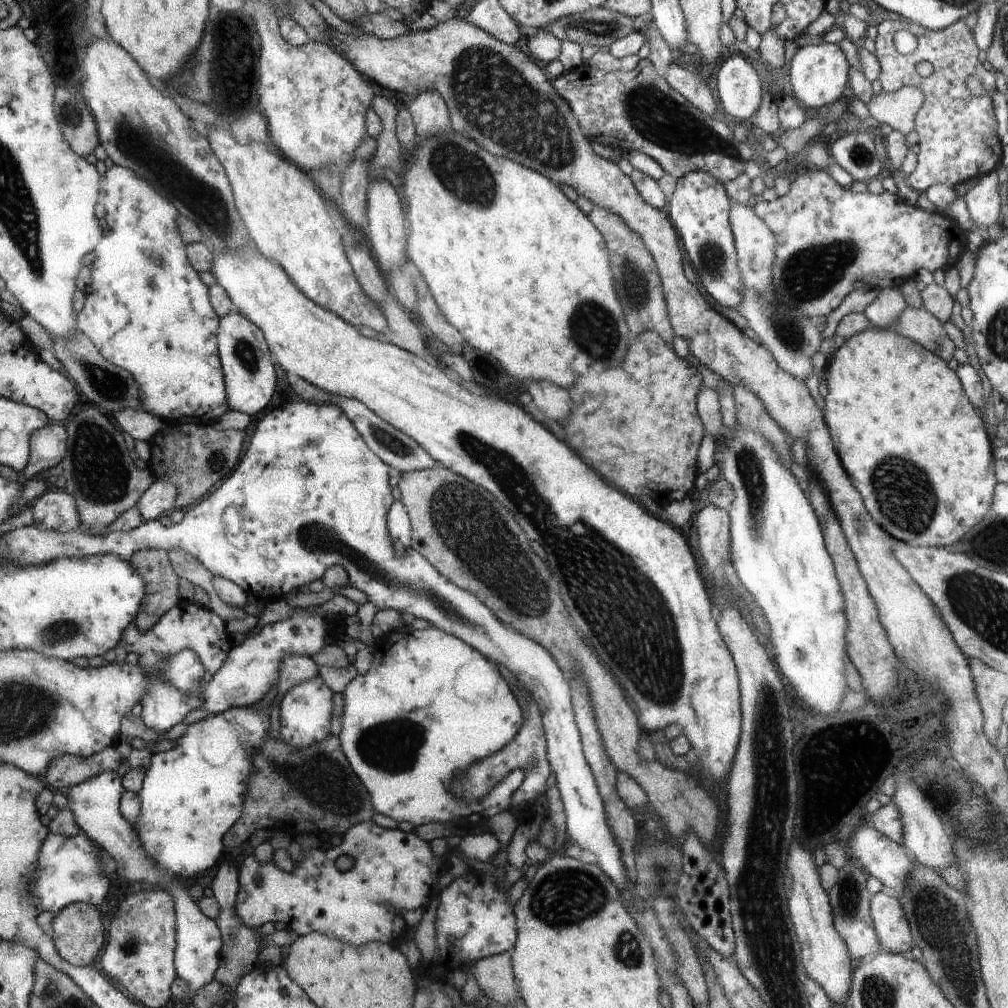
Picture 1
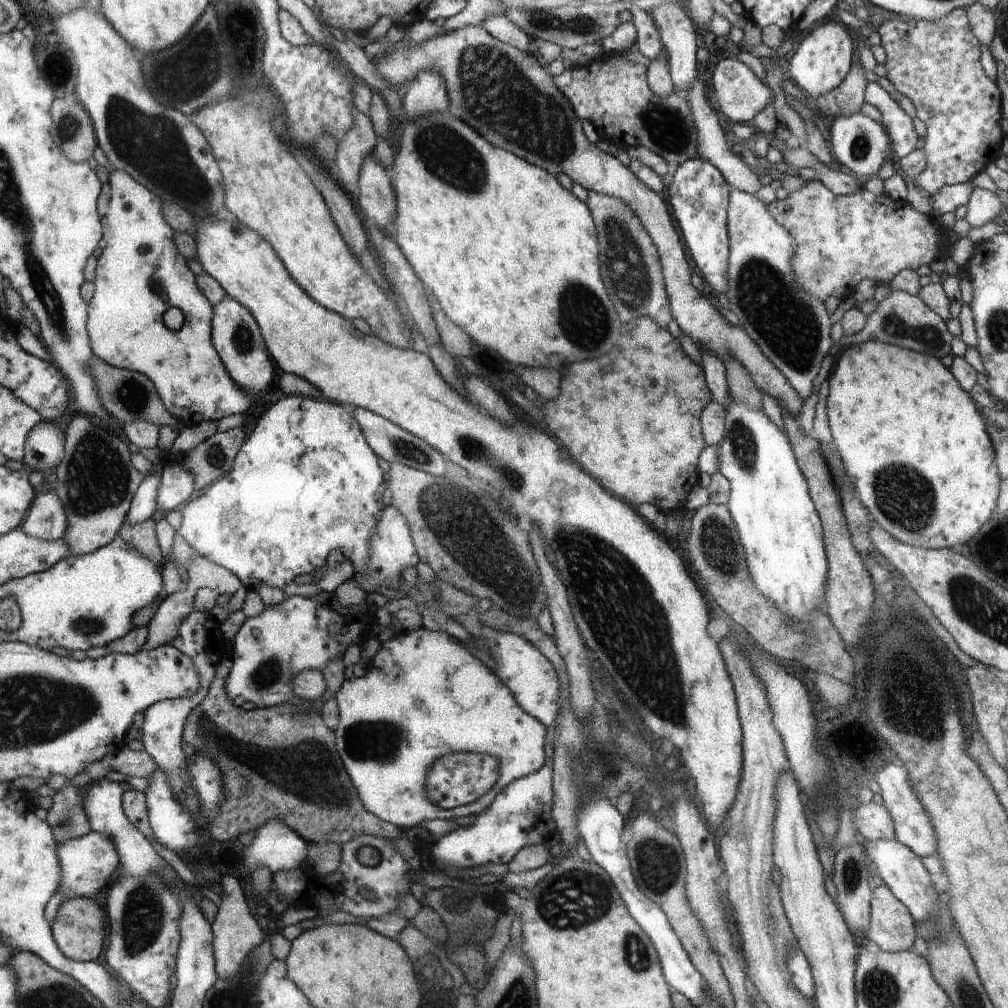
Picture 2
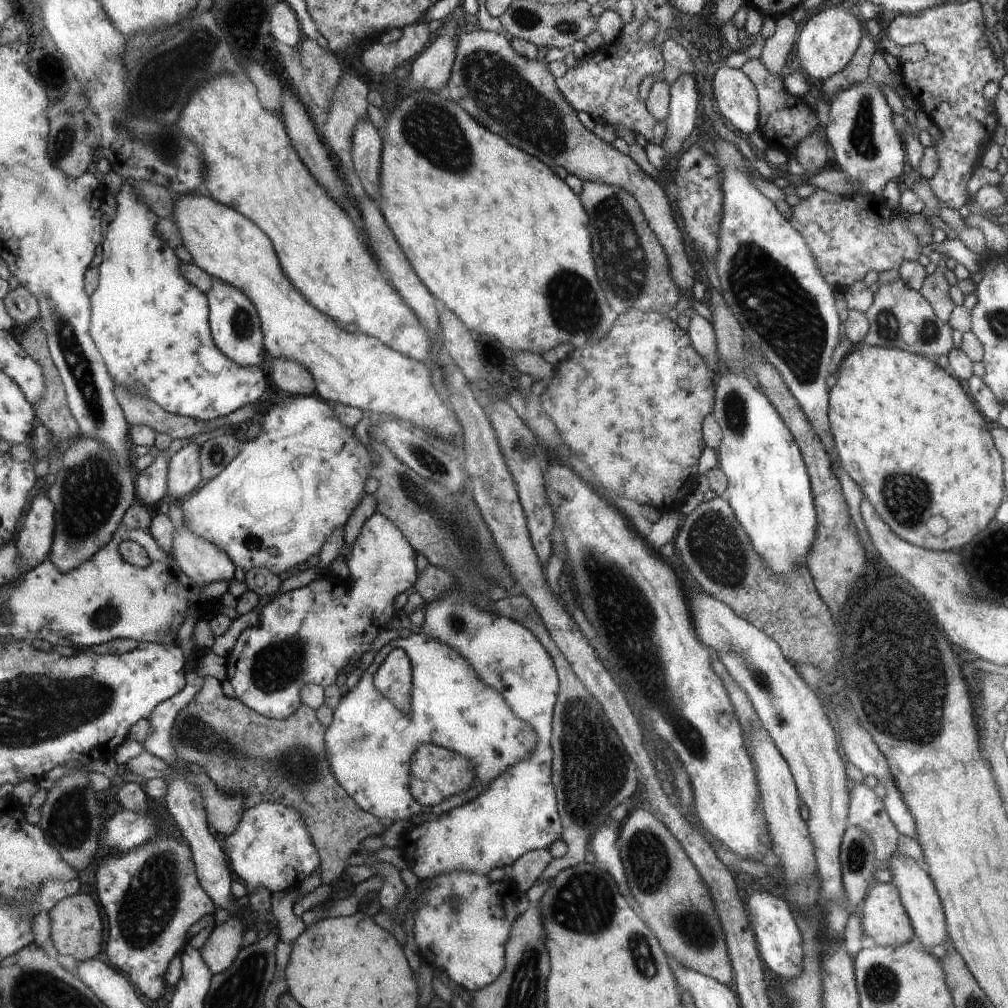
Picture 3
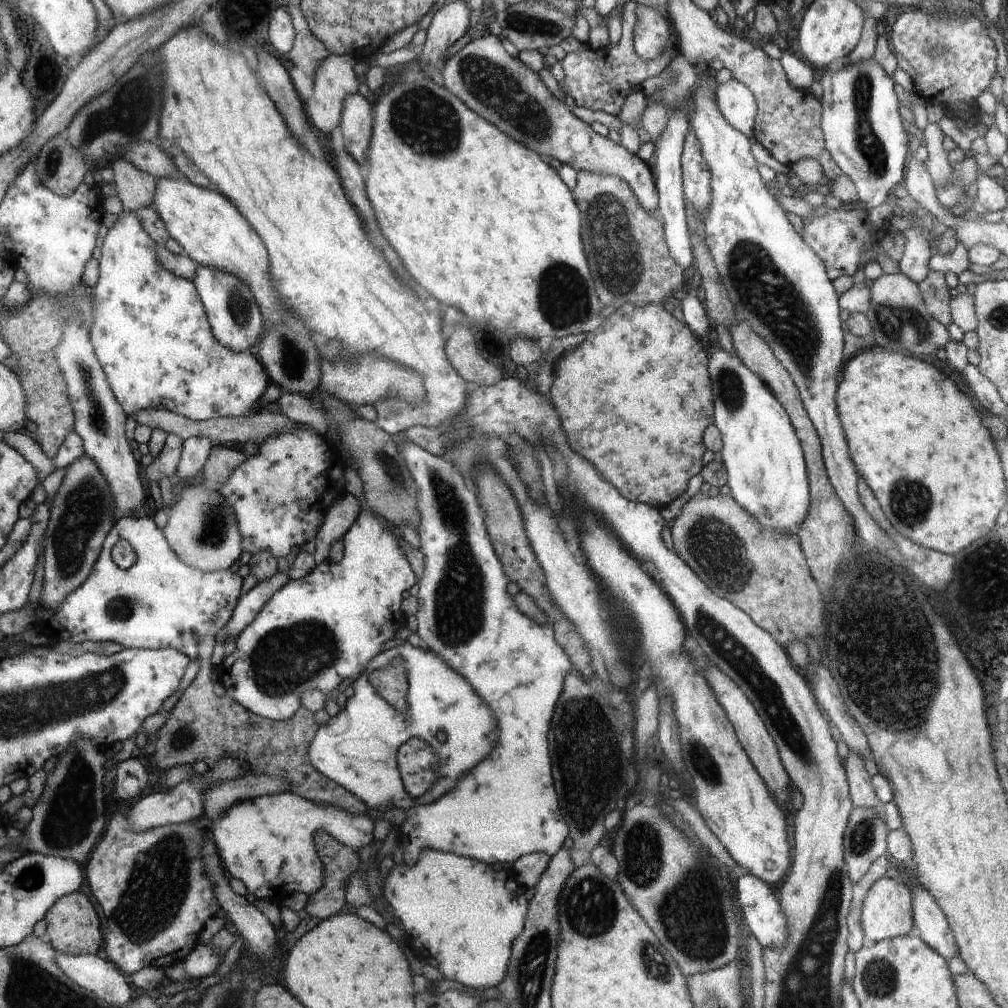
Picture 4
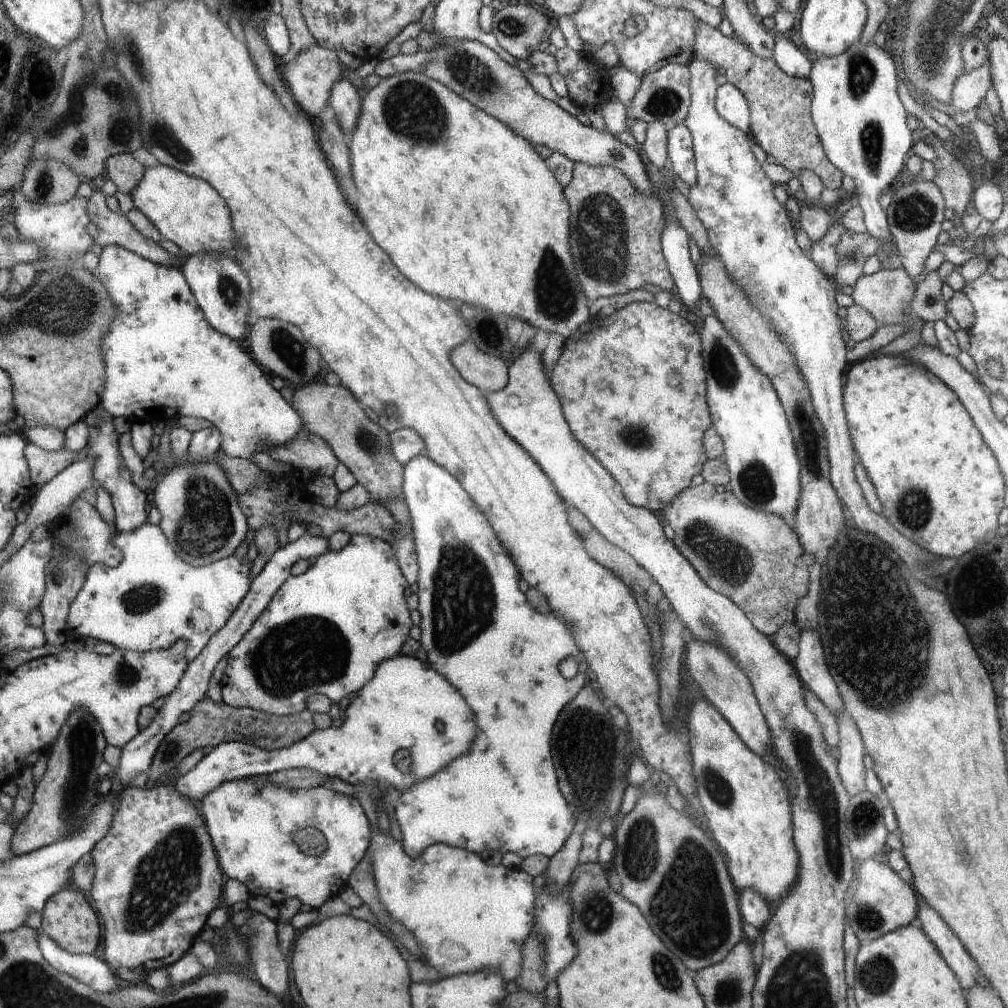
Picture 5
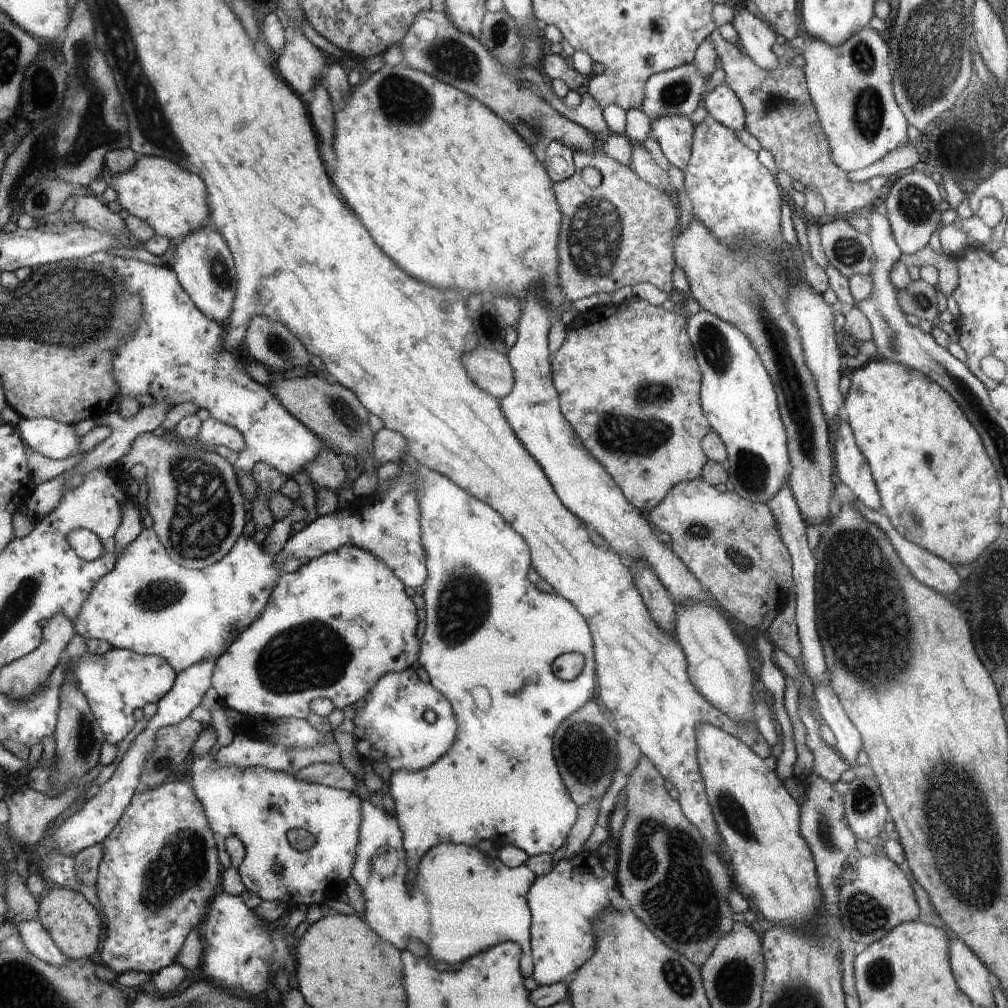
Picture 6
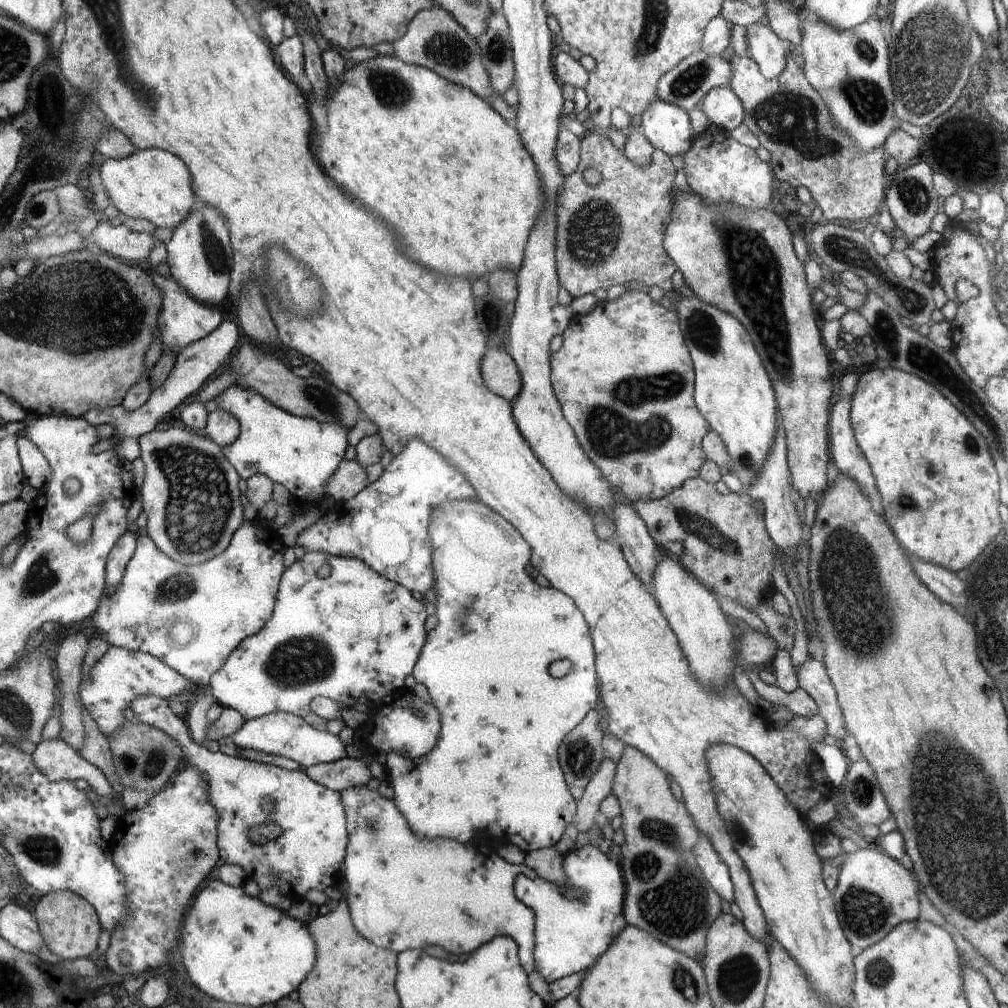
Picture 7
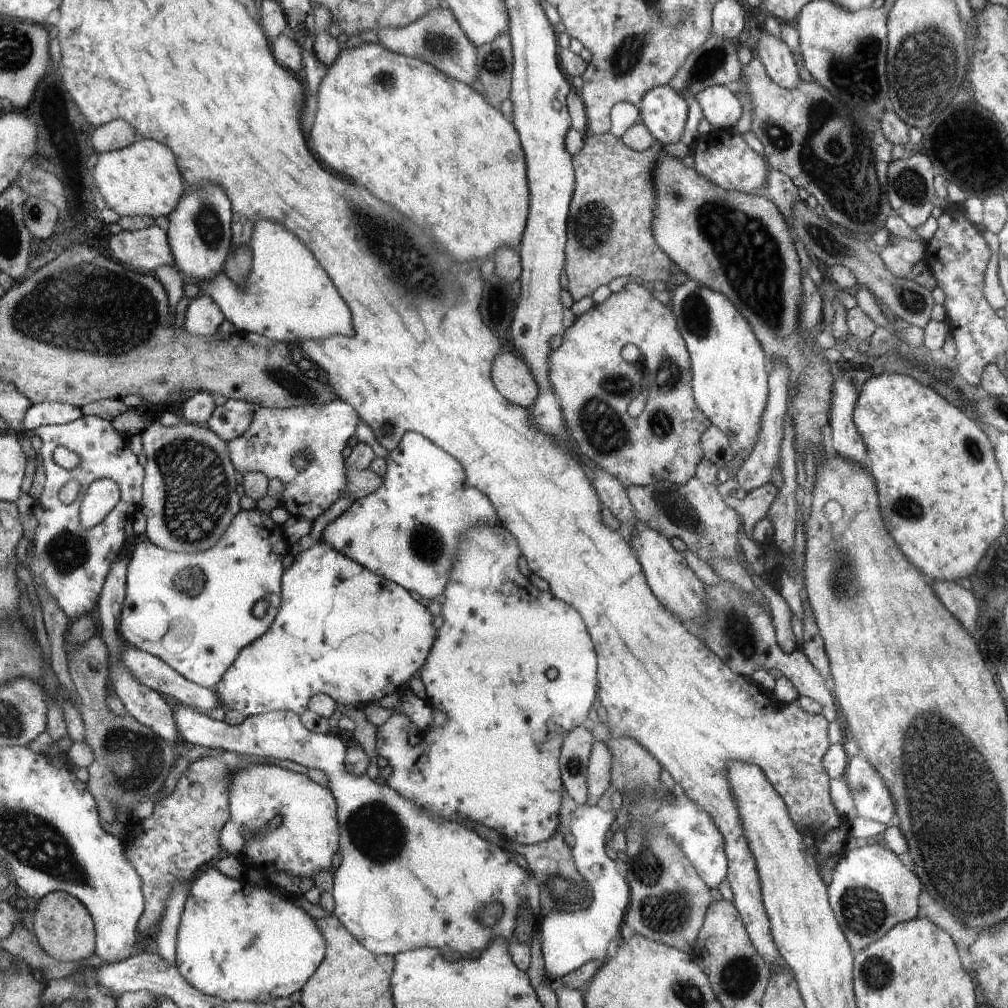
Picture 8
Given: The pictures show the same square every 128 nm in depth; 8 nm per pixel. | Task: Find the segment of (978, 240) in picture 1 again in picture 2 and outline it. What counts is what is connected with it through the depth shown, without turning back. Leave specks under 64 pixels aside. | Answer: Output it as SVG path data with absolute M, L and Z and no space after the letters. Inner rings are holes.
M976 187L972 192L967 207L968 213L965 219L970 227L974 228L993 221L999 215L1004 205L994 192Z

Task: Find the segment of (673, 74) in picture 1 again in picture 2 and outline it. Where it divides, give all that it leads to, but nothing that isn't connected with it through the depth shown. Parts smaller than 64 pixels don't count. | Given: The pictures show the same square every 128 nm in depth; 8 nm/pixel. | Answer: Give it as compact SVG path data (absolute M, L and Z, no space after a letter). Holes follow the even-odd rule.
M696 78L694 86L688 90L688 96L686 96L686 101L691 108L694 122L696 122L696 130L698 130L698 154L703 159L711 162L712 166L718 168L722 177L728 182L728 185L735 187L737 190L756 195L756 192L764 187L759 180L761 171L753 169L744 163L742 156L737 156L731 151L731 146L726 142L724 132L722 131L722 127L720 127L718 114L716 114L716 110L710 105L706 94L705 84L702 80Z

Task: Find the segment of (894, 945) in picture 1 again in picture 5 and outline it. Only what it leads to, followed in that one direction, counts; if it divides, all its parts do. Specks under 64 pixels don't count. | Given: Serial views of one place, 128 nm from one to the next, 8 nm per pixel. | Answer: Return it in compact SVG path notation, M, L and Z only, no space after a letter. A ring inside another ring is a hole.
M872 858L858 866L856 890L852 898L845 901L846 920L860 942L870 942L889 932L917 923L919 906L918 893L894 872L887 864Z

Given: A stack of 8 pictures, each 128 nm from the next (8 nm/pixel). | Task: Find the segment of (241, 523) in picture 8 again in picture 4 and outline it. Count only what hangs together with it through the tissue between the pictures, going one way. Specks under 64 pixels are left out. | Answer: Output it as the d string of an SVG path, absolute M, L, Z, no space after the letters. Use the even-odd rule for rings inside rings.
M152 517L144 518L120 518L113 524L99 557L88 574L86 582L72 590L64 602L56 606L56 610L45 608L44 594L40 591L40 598L35 603L29 602L28 606L35 617L35 625L42 634L53 640L65 639L72 642L118 642L124 649L148 648L148 649L174 649L188 656L190 660L198 658L198 640L206 634L216 636L218 630L225 626L232 616L237 605L240 592L242 592L243 578L238 573L228 570L209 572L204 574L187 564L184 564L165 539L164 533ZM117 545L129 545L136 552L136 564L128 567L128 570L116 566L112 560L112 547Z

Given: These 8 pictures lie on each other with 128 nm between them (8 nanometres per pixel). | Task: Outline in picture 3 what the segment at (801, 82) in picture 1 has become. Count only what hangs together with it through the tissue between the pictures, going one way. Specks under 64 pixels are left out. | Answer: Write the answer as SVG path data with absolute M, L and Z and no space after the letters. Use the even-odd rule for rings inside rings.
M835 1L820 7L810 14L808 22L800 25L796 41L796 54L800 61L800 71L807 81L825 80L840 74L852 60L862 38L860 20L851 14L840 3Z

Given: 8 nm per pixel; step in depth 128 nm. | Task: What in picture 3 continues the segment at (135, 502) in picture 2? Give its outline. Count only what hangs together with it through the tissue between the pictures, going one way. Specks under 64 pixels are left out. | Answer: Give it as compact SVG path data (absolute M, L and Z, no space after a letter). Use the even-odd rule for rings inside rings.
M158 454L153 463L143 471L135 473L135 497L147 508L158 505L167 498L168 492L168 454Z

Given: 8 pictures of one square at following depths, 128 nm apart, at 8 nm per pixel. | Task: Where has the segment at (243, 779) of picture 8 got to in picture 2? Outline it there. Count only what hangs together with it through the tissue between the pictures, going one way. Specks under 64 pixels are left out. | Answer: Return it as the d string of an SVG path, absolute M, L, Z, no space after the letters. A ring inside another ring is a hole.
M271 819L256 830L256 837L242 854L248 872L268 868L272 875L298 869L308 861L306 843L279 819Z

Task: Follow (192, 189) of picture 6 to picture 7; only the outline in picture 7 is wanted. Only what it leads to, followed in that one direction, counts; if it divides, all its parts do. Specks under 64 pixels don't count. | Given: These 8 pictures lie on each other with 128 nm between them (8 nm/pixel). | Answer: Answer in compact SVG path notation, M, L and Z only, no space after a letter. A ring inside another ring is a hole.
M158 148L137 149L122 160L107 159L100 166L102 184L112 204L127 217L149 220L155 228L174 230L184 218L196 208L196 197L192 190L192 176L188 167L174 154Z

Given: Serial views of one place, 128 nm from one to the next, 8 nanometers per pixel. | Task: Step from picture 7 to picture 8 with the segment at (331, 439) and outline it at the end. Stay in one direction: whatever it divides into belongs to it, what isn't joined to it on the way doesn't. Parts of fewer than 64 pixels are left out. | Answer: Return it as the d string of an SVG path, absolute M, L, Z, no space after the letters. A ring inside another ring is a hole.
M342 399L334 400L322 408L301 406L282 410L252 404L250 410L252 422L248 430L227 442L228 456L235 471L244 476L251 470L258 470L269 477L278 478L284 486L280 506L284 506L290 516L306 518L314 523L332 508L348 486L342 450L354 437L361 417ZM301 455L308 466L303 471L297 471L289 460Z

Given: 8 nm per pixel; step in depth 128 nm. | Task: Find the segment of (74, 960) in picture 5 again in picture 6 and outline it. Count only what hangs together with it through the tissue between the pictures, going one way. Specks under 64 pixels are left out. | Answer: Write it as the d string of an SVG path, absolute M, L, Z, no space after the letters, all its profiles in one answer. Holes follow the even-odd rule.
M37 918L20 922L16 928L18 928L20 940L24 942L24 946L42 962L47 962L50 966L55 967L66 966L70 962L70 958L66 958L60 952L60 948L54 944L52 937L44 930Z

